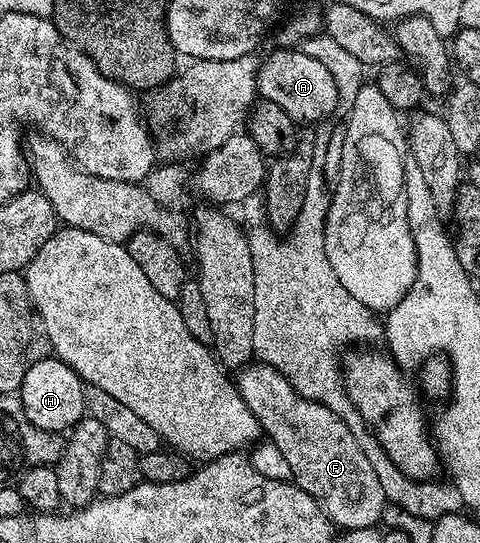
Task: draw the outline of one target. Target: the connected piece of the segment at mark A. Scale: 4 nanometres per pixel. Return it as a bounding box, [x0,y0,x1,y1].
[258,49,340,125]

